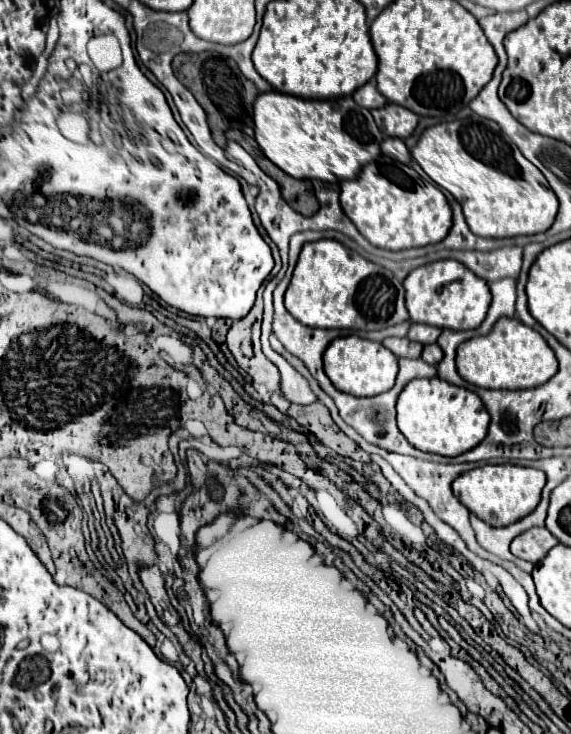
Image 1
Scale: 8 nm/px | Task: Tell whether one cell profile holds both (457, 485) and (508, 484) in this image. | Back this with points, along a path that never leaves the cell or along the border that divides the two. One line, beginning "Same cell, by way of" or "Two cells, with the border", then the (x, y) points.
Same cell, by way of (484, 485)

